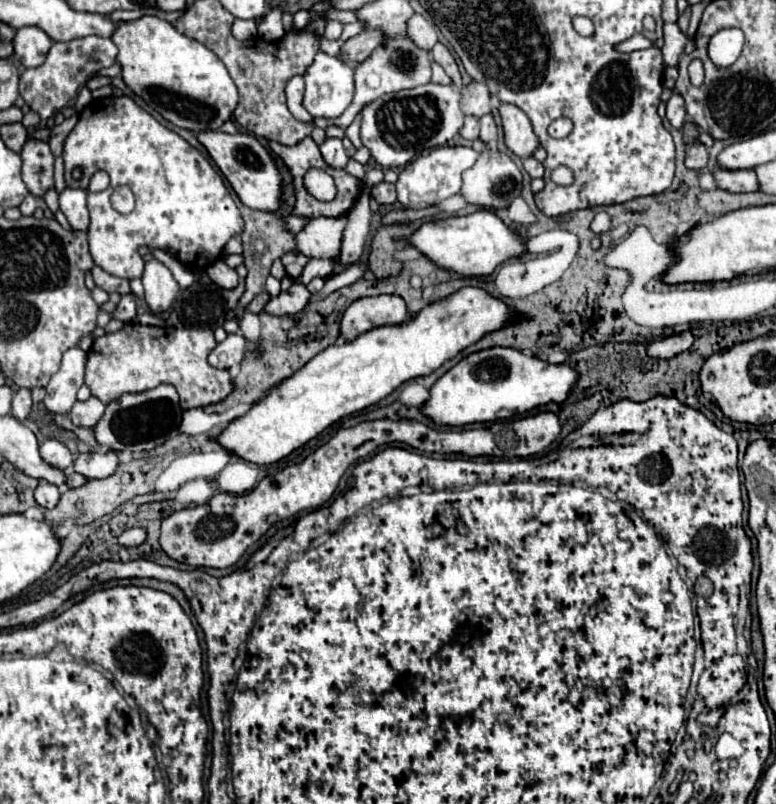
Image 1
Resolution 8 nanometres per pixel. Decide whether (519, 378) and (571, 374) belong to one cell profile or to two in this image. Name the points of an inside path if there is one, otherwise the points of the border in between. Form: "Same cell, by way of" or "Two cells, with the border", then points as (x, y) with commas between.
Same cell, by way of (543, 379)

